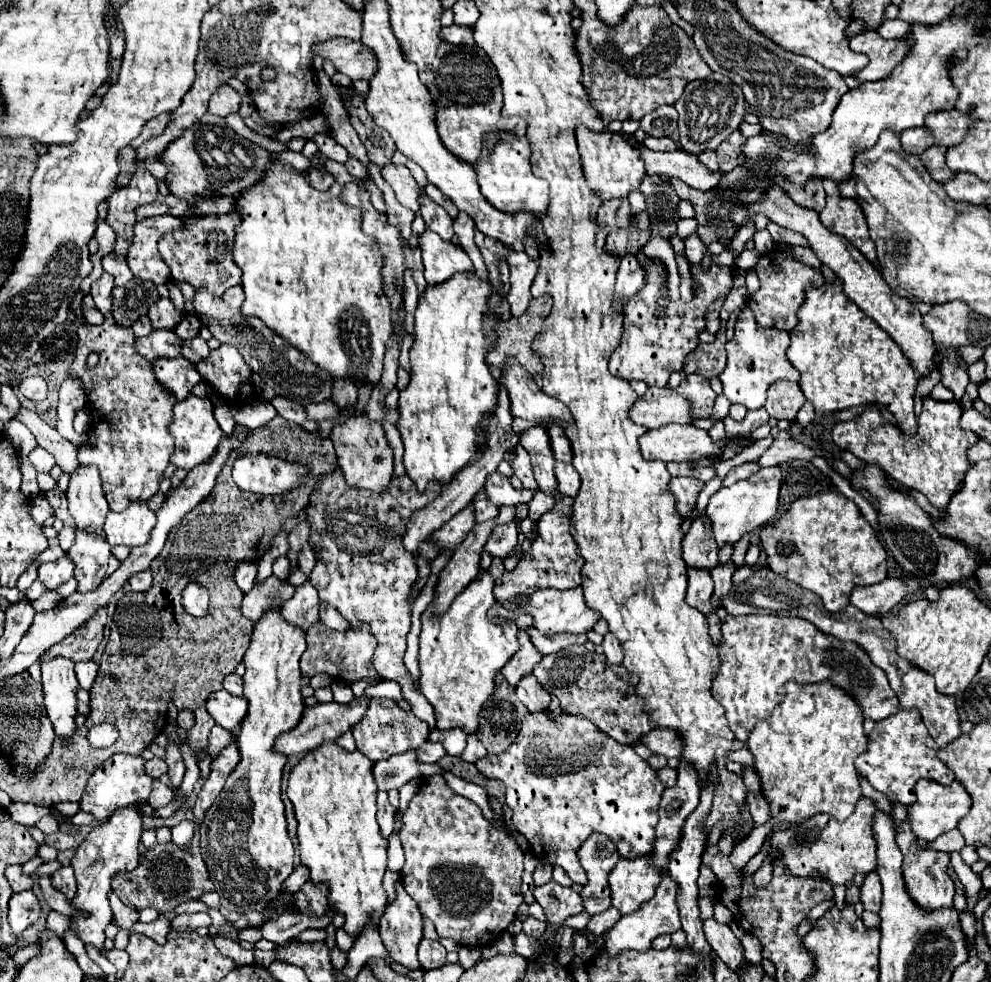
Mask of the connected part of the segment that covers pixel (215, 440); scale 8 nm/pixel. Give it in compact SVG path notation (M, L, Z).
M190 396L190 398L186 398L186 402L174 404L174 420L168 428L170 428L170 434L174 438L172 464L176 468L192 470L198 464L212 460L220 442L226 438L226 434L220 430L218 422L214 420L212 410L214 410L214 406L212 406L210 398L198 398L198 396Z

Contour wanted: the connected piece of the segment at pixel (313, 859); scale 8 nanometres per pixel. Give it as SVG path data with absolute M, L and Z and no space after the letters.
M324 742L294 766L286 790L298 820L300 860L302 866L310 870L308 882L324 884L328 888L328 904L336 914L346 918L344 930L352 938L358 938L366 924L378 924L378 918L386 908L386 890L382 888L382 878L388 860L388 840L380 834L380 826L376 822L378 788L372 778L372 766L374 764L358 750L346 752L336 742Z

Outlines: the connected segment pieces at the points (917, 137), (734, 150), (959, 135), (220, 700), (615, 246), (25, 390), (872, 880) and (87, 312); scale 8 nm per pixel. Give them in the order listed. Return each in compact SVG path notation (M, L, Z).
M918 128L918 130L904 130L900 134L900 142L902 142L902 150L906 154L922 154L922 150L926 150L928 146L932 146L930 142L930 134L926 134L926 128Z
M736 130L734 134L730 134L730 138L726 138L718 150L716 150L716 156L718 156L718 164L720 164L720 170L722 172L730 172L734 166L738 166L738 162L742 162L742 142L746 138Z
M946 110L946 114L926 116L926 128L930 130L936 146L956 146L968 132L970 118L958 110Z
M218 690L210 694L210 698L206 700L206 708L210 710L210 716L216 720L216 724L234 732L248 712L248 702L244 696L234 696L226 690Z
M632 224L628 228L620 228L620 230L612 230L606 238L606 246L604 250L610 256L622 258L626 254L636 256L640 252L640 248L650 240L650 232L648 230L634 230Z
M26 376L18 390L30 400L44 400L48 394L48 384L42 376Z
M872 872L866 876L864 886L862 886L862 894L860 894L860 902L864 904L864 910L878 914L880 912L880 896L882 896L882 888L880 888L878 876Z
M90 294L84 296L84 300L82 300L82 316L84 316L84 320L86 320L88 324L102 324L102 314L100 314L98 308L94 306Z

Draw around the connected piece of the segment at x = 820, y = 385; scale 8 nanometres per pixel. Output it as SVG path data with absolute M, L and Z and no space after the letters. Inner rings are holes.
M836 280L834 284L824 284L824 286L820 286L820 288L814 288L814 290L808 290L808 298L806 298L806 304L802 306L802 310L798 310L798 324L790 330L790 338L792 338L792 342L790 342L790 346L788 346L788 360L792 362L792 366L800 372L800 380L798 380L798 384L800 384L800 390L804 392L804 396L806 396L806 400L814 406L814 410L816 410L816 414L818 416L830 416L830 414L834 414L834 412L840 412L840 410L848 410L848 408L852 408L854 404L882 404L882 406L886 406L892 414L894 414L894 418L896 418L896 422L898 422L898 428L902 430L902 434L904 436L908 436L908 438L914 438L916 434L918 434L918 424L916 424L916 414L914 414L914 392L916 392L916 384L918 384L918 378L916 378L916 372L914 372L914 368L910 366L910 362L908 362L908 358L902 354L902 350L900 350L900 346L890 338L890 334L886 334L872 318L868 318L854 302L850 302L848 298L846 298L846 294L844 294L844 290L842 290L842 284L840 284L840 280Z

